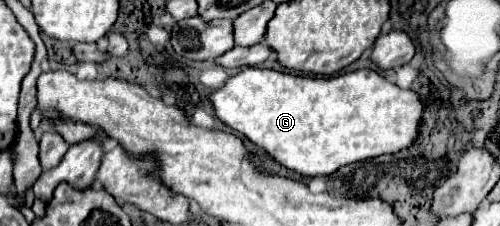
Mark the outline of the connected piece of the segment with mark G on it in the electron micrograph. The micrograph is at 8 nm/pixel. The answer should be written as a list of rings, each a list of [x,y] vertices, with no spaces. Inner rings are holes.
[[[245,68],[229,78],[221,88],[213,90],[209,100],[213,104],[215,116],[223,124],[251,140],[279,166],[307,178],[329,176],[345,164],[399,152],[399,148],[409,148],[415,142],[423,114],[423,104],[415,92],[401,90],[375,70],[367,68],[331,78],[291,76],[265,68]]]

